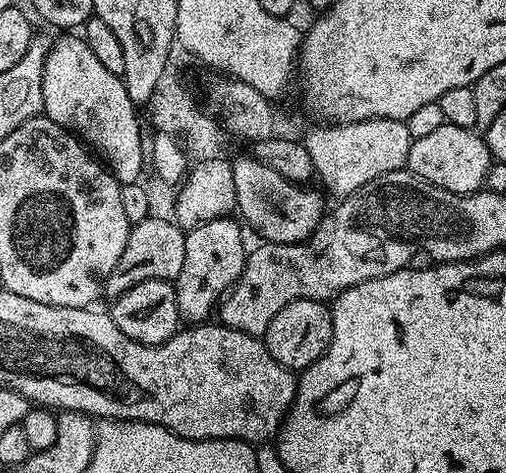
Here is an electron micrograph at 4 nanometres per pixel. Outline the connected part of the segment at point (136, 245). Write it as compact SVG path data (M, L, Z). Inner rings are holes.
M149 217L133 224L128 233L128 245L124 245L124 253L120 253L120 261L116 261L116 269L106 279L105 294L110 297L123 295L132 285L140 285L140 281L149 279L175 280L180 273L180 265L184 265L184 231L169 218L155 219Z

